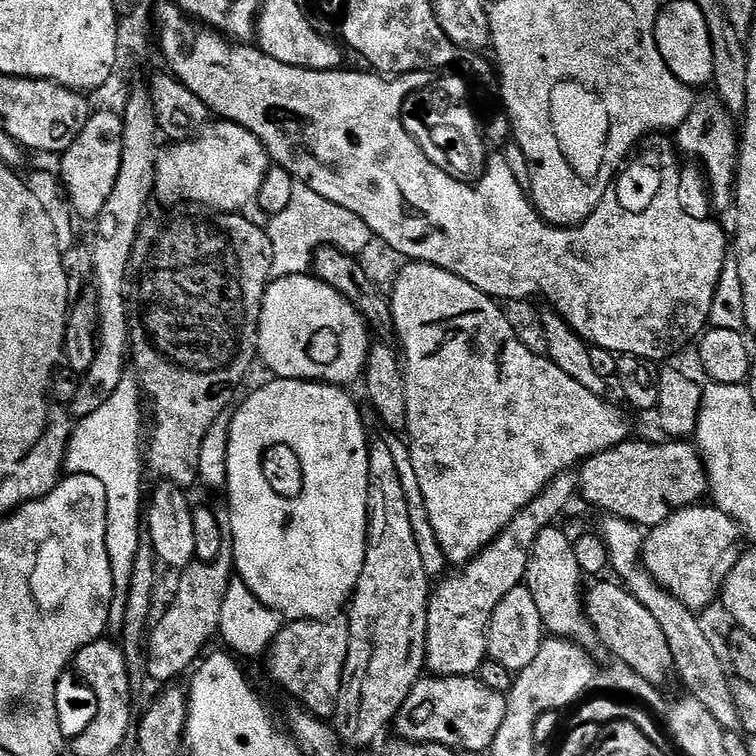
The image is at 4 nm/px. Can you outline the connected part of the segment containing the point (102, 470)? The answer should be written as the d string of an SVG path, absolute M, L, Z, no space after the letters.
M126 374L121 378L114 394L111 394L98 410L81 419L73 427L64 462L64 472L67 475L93 476L98 478L98 482L102 482L102 486L106 486L106 544L116 592L111 604L109 625L114 628L121 627L124 623L125 602L132 584L136 560L142 548L141 510L146 500L146 492L140 489L140 474L144 468L146 470L146 464L142 459L142 444L140 448L140 400L142 401L142 389L137 377Z

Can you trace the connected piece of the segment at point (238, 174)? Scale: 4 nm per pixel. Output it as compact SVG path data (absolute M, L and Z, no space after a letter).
M214 124L205 127L199 136L193 136L190 140L169 143L169 148L157 155L154 191L156 200L172 204L168 206L187 202L214 212L236 214L257 199L270 169L267 150L253 132L240 124Z

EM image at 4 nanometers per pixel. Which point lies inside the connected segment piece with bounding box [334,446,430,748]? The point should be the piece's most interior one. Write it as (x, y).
(389, 613)

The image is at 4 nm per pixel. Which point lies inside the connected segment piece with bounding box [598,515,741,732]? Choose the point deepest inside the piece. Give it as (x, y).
(695, 660)

